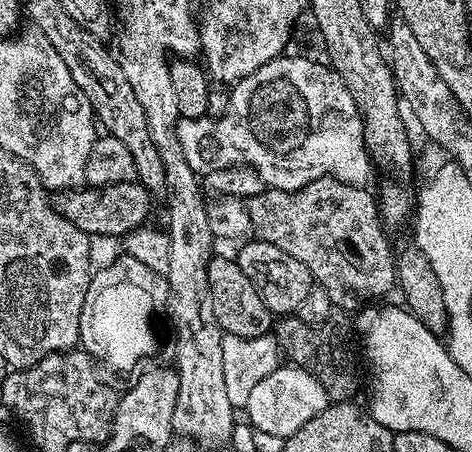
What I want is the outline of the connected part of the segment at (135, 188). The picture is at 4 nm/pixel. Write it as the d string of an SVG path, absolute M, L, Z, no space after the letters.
M134 179L114 185L57 191L52 194L51 200L55 211L63 215L63 219L75 223L75 227L79 227L79 231L88 233L90 238L118 237L121 239L148 222L145 220L149 217L151 196L140 181Z

